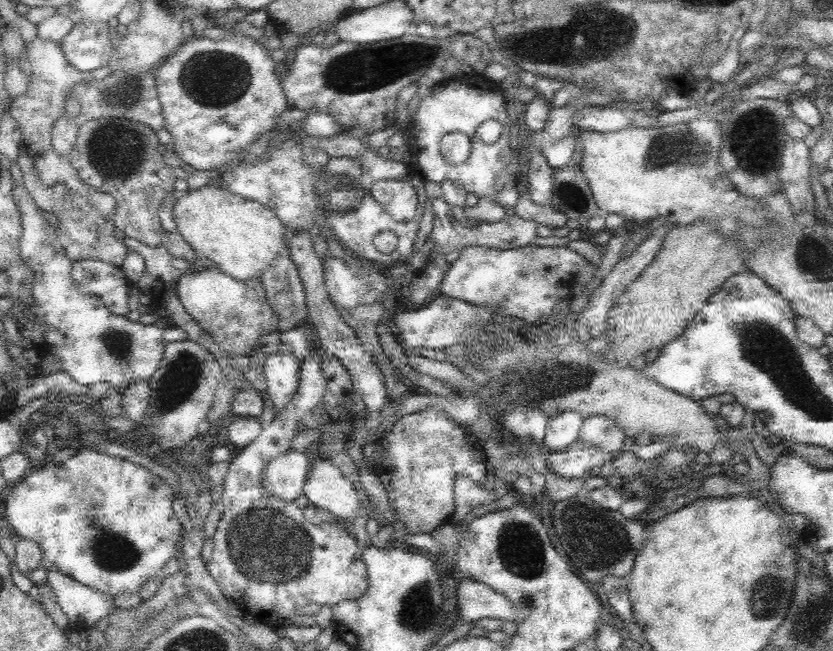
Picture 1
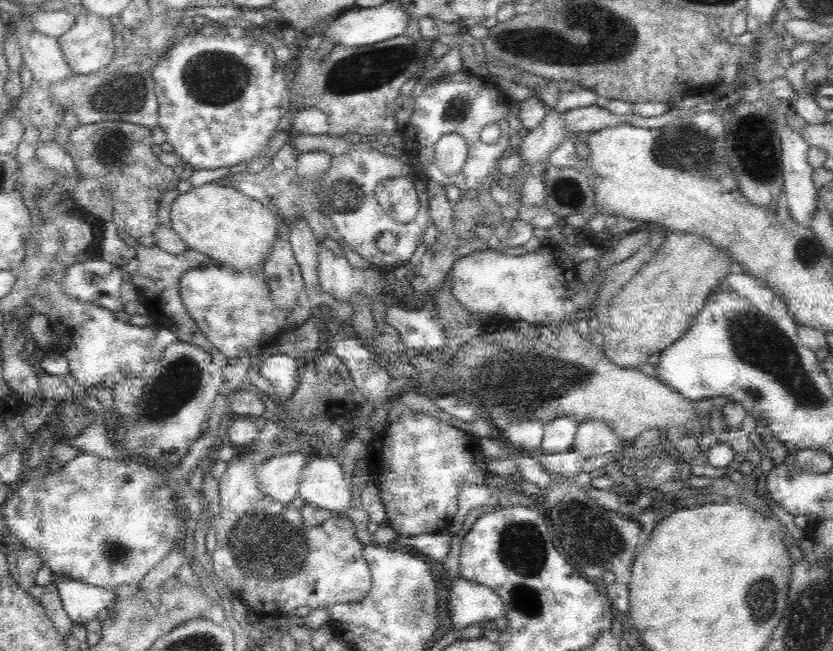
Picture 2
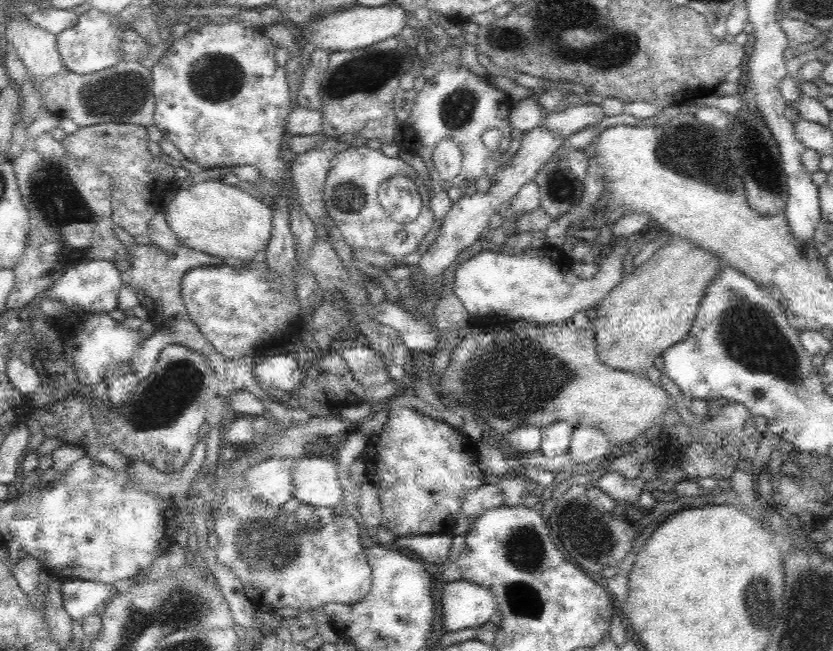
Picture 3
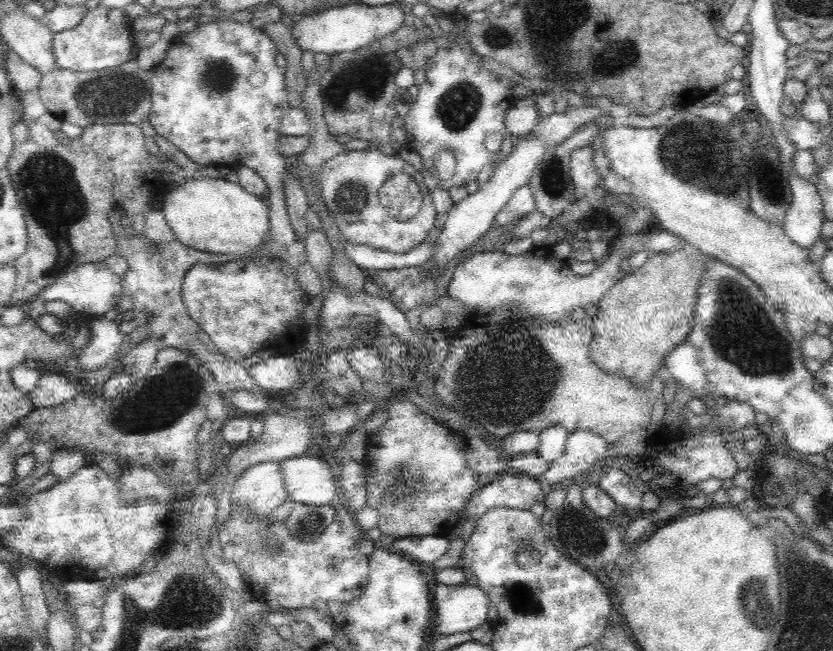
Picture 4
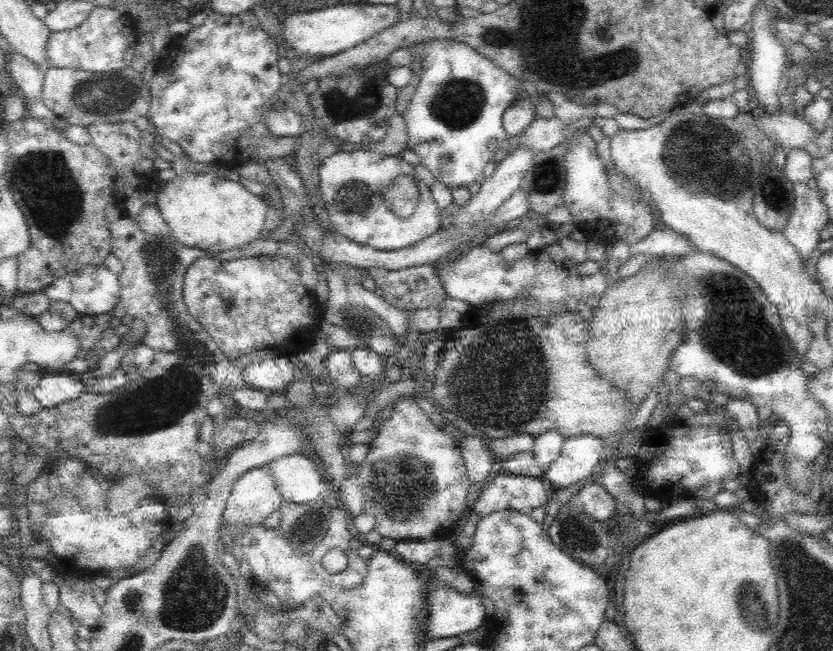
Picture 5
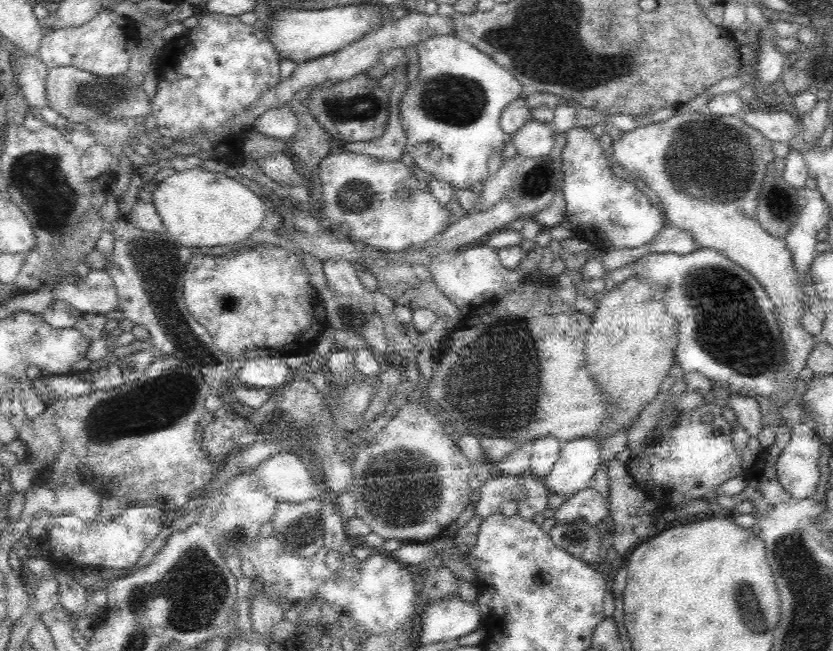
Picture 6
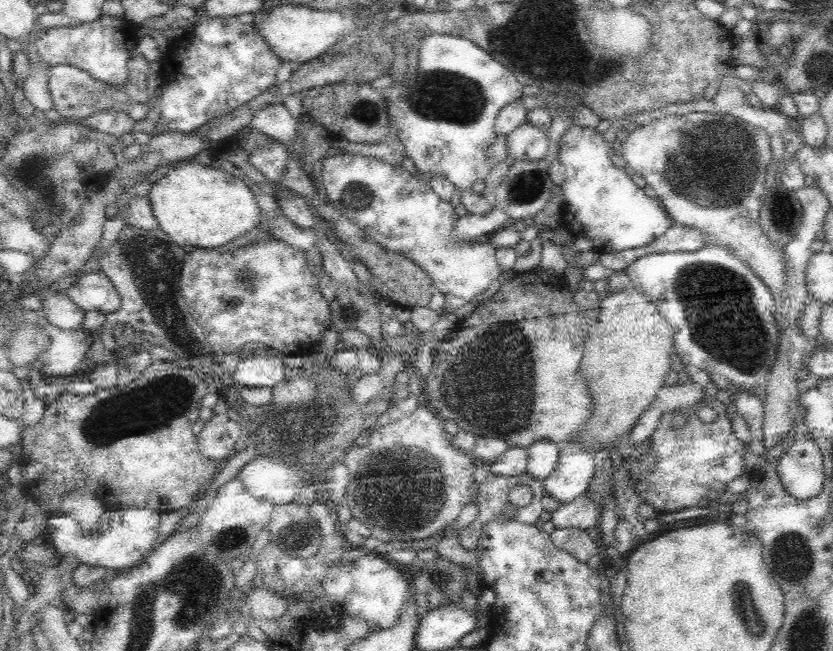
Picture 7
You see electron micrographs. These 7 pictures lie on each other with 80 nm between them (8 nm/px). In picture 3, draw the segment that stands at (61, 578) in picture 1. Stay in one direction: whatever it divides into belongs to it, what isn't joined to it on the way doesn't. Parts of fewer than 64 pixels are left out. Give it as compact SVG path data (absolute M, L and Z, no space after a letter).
M70 579L63 584L63 605L75 622L101 610L102 603L114 596L117 590L112 583Z

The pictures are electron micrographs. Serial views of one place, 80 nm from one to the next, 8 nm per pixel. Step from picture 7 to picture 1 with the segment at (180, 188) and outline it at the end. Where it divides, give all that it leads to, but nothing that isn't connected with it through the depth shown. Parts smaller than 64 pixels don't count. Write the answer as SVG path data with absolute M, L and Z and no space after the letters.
M220 186L188 190L174 203L172 210L178 232L193 248L204 254L217 269L236 280L260 277L262 270L276 260L284 246L284 225L272 209L248 200Z

